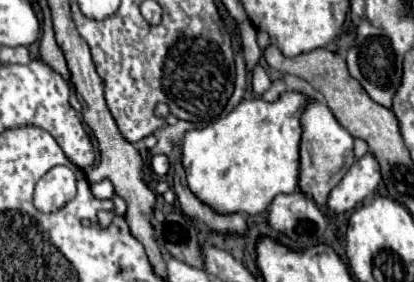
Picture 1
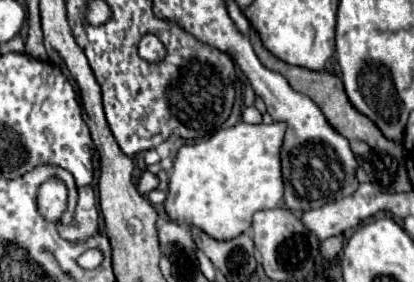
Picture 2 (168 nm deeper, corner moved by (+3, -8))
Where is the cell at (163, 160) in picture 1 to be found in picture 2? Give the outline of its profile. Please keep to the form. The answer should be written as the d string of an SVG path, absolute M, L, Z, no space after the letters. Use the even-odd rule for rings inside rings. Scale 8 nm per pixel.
M144 172L140 178L140 184L138 184L138 190L142 194L148 194L154 188L158 188L158 176L154 172Z

